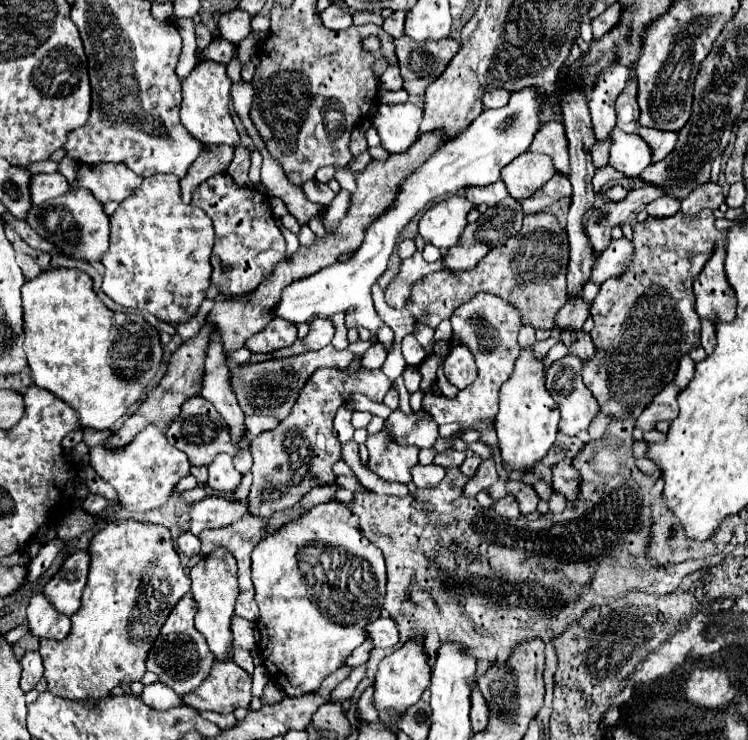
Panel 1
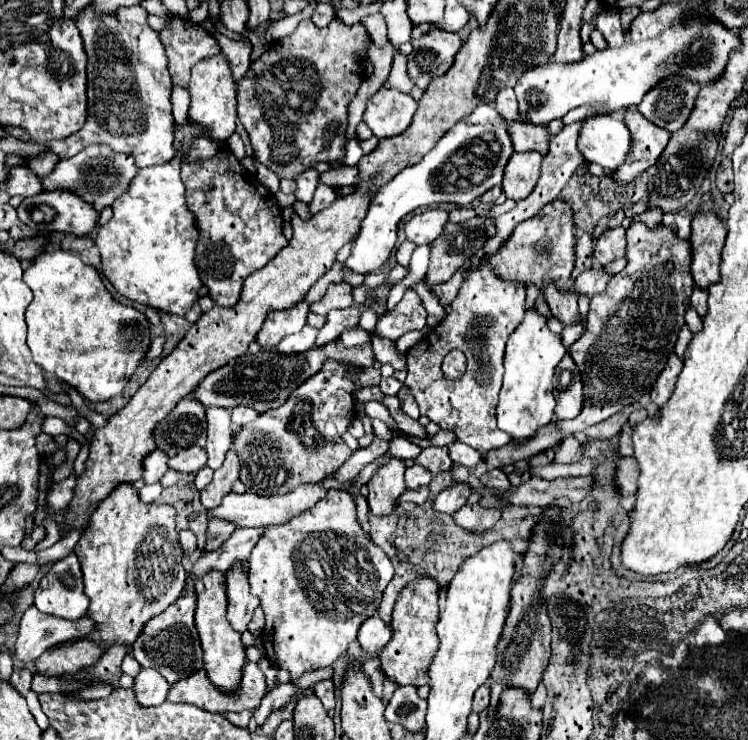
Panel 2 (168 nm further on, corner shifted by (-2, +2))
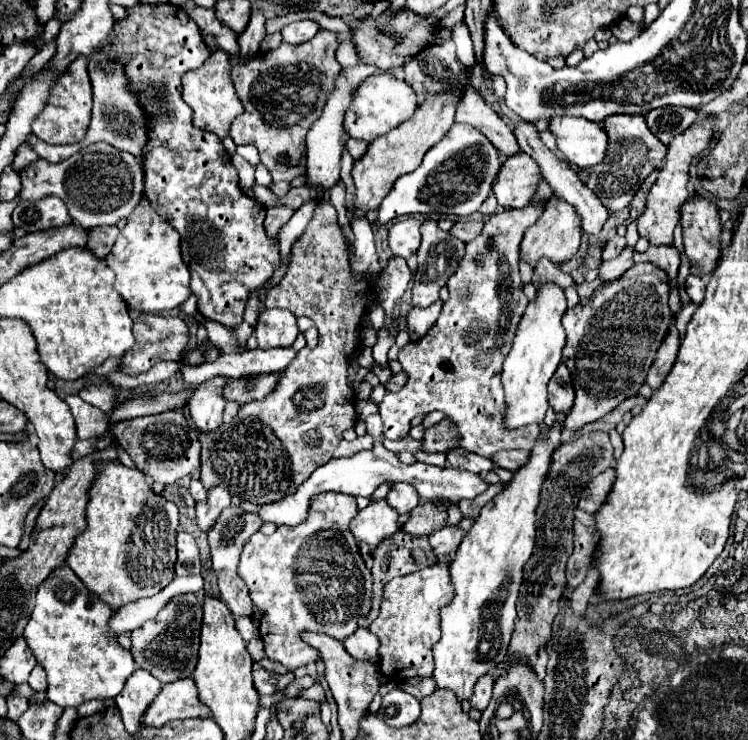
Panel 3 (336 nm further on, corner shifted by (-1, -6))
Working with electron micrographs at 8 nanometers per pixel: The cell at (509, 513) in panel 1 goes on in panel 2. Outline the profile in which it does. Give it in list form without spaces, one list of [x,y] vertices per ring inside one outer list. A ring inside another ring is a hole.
[[[465,504],[455,512],[455,522],[471,532],[483,532],[501,518],[501,508],[483,508],[481,504]]]

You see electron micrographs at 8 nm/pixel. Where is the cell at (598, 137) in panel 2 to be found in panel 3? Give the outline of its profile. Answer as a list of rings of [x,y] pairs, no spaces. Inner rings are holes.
[[[556,116],[550,118],[548,130],[556,136],[558,150],[576,166],[590,168],[604,158],[608,142],[600,124],[586,118]]]

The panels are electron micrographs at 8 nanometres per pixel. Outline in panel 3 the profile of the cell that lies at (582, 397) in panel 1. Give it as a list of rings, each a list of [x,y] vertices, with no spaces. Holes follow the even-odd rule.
[[[564,362],[558,366],[556,374],[548,382],[548,400],[556,414],[566,414],[574,402],[574,386]]]

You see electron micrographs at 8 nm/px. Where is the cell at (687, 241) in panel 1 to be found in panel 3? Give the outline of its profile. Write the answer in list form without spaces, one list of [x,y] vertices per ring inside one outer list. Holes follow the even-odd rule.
[[[636,264],[624,276],[616,278],[616,282],[604,282],[588,300],[578,302],[574,308],[564,312],[562,324],[566,328],[568,340],[562,350],[562,362],[568,366],[574,382],[574,406],[564,418],[564,430],[580,430],[584,424],[594,422],[614,410],[622,400],[636,396],[640,386],[646,380],[648,368],[656,358],[656,350],[674,322],[674,316],[668,306],[668,276],[656,264]]]

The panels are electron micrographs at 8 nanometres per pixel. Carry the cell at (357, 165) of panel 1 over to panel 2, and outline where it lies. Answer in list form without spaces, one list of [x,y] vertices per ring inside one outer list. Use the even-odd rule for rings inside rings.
[[[341,166],[337,170],[321,174],[321,182],[327,186],[351,186],[357,180],[357,166]]]

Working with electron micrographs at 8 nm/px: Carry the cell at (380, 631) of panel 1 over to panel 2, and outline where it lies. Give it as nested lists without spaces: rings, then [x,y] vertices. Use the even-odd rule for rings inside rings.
[[[371,616],[363,622],[357,640],[367,652],[381,652],[391,640],[391,628],[379,616]]]

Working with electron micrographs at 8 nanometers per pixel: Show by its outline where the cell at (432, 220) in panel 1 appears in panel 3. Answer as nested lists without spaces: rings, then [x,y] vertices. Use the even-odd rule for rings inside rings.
[[[406,218],[400,222],[394,222],[388,228],[388,244],[394,256],[408,258],[412,256],[420,246],[420,222],[414,218]]]

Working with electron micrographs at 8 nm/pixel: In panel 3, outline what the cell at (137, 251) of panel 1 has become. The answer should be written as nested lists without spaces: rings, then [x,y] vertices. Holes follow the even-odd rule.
[[[146,198],[140,200],[136,212],[128,218],[126,228],[120,232],[114,248],[106,256],[108,266],[116,274],[114,288],[130,308],[140,312],[166,312],[178,308],[190,294],[190,272],[182,262],[180,234],[160,218]]]

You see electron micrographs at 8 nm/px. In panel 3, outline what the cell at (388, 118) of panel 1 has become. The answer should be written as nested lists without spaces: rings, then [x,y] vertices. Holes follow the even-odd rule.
[[[372,74],[360,84],[352,100],[352,106],[346,112],[344,128],[350,138],[372,142],[380,134],[386,134],[388,130],[396,128],[400,122],[410,118],[414,110],[416,110],[416,92],[404,80],[396,80],[392,74]]]

